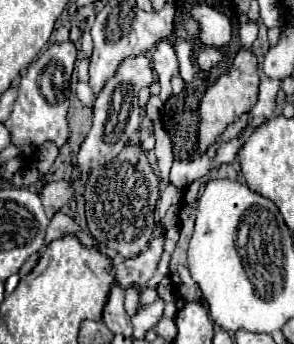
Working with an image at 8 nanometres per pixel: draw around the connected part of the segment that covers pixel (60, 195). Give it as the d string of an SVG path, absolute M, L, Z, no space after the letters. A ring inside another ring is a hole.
M67 180L47 182L39 192L45 206L45 214L51 218L59 208L63 208L73 198L73 194L75 194L73 182L67 182Z

